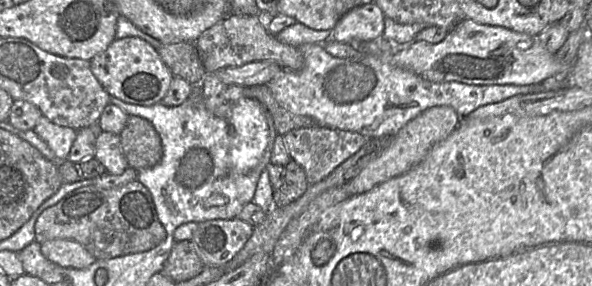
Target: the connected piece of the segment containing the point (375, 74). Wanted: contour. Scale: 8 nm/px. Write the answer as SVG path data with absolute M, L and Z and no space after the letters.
M385 17L384 31L383 31L382 37L379 37L377 39L374 39L372 41L368 41L368 42L365 42L365 43L350 44L350 45L357 45L358 52L363 54L363 55L354 56L354 57L351 57L351 58L337 58L337 57L333 57L330 54L328 54L323 47L323 43L327 42L331 38L331 30L314 30L314 29L311 29L311 28L308 28L307 26L305 26L302 23L296 22L296 23L288 26L287 28L283 29L275 37L277 38L277 40L279 42L281 42L283 44L287 44L287 45L294 46L294 47L298 48L300 53L303 55L304 66L301 70L295 71L295 72L292 72L292 71L289 71L289 70L282 70L272 80L270 80L269 83L266 84L266 85L269 87L273 97L275 98L275 100L282 107L284 107L286 110L288 110L289 112L297 114L297 115L309 116L317 122L318 126L330 127L330 128L335 128L335 129L339 129L339 130L356 132L356 133L363 135L367 139L393 137L410 120L417 117L423 111L425 111L429 108L435 107L435 106L448 106L448 107L453 108L455 110L455 112L458 114L458 116L461 120L462 118L465 118L467 115L469 115L471 112L473 112L474 110L476 110L477 108L479 108L481 106L485 106L485 105L488 105L488 104L491 104L491 103L497 103L497 102L503 101L505 99L508 99L508 98L516 96L516 95L541 93L541 92L546 92L546 91L550 91L550 90L559 90L559 89L566 87L564 78L549 78L549 79L542 81L541 83L536 83L536 84L532 84L532 85L523 85L523 86L519 86L519 85L468 85L468 84L464 84L464 83L460 83L460 82L436 83L436 82L431 82L431 81L425 80L422 77L418 76L417 74L415 74L415 73L413 73L409 70L405 70L405 69L402 69L402 68L399 68L399 67L392 66L390 64L391 57L397 51L399 51L400 49L404 48L405 46L409 45L411 42L413 42L417 33L419 33L421 30L425 29L426 27L429 27L429 26L427 26L426 24L423 24L423 23L399 24L399 23L393 21L392 19L390 19L389 17Z

